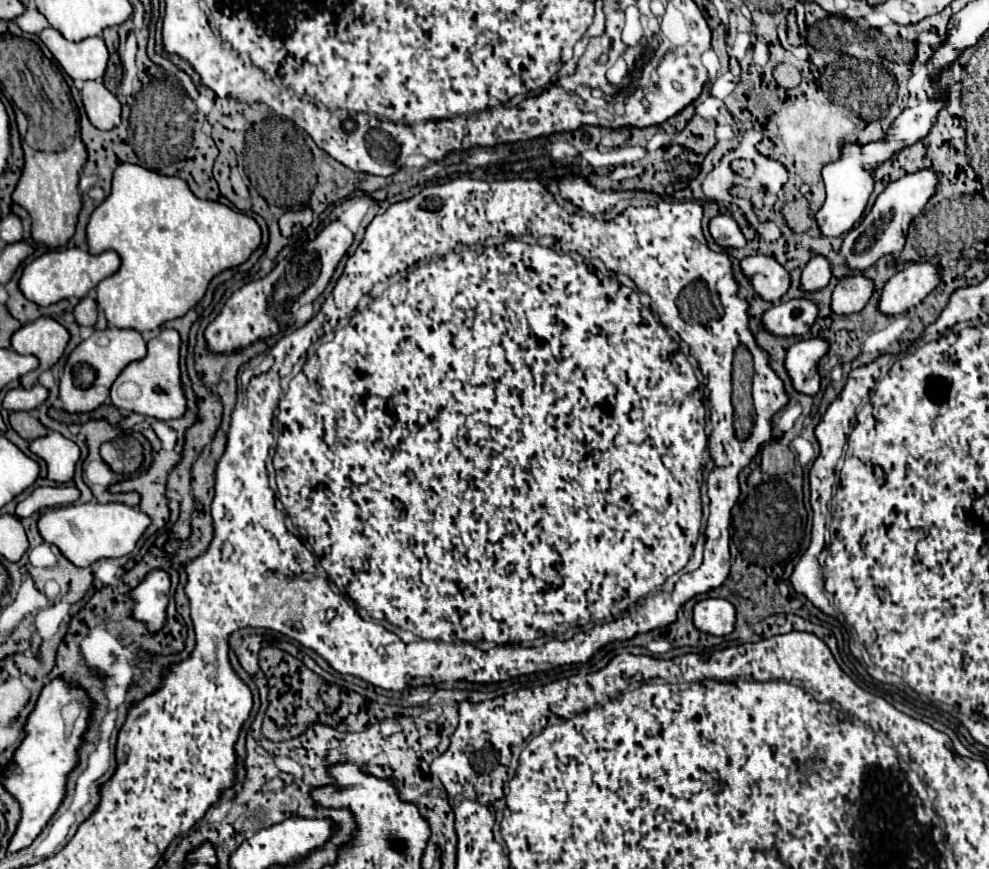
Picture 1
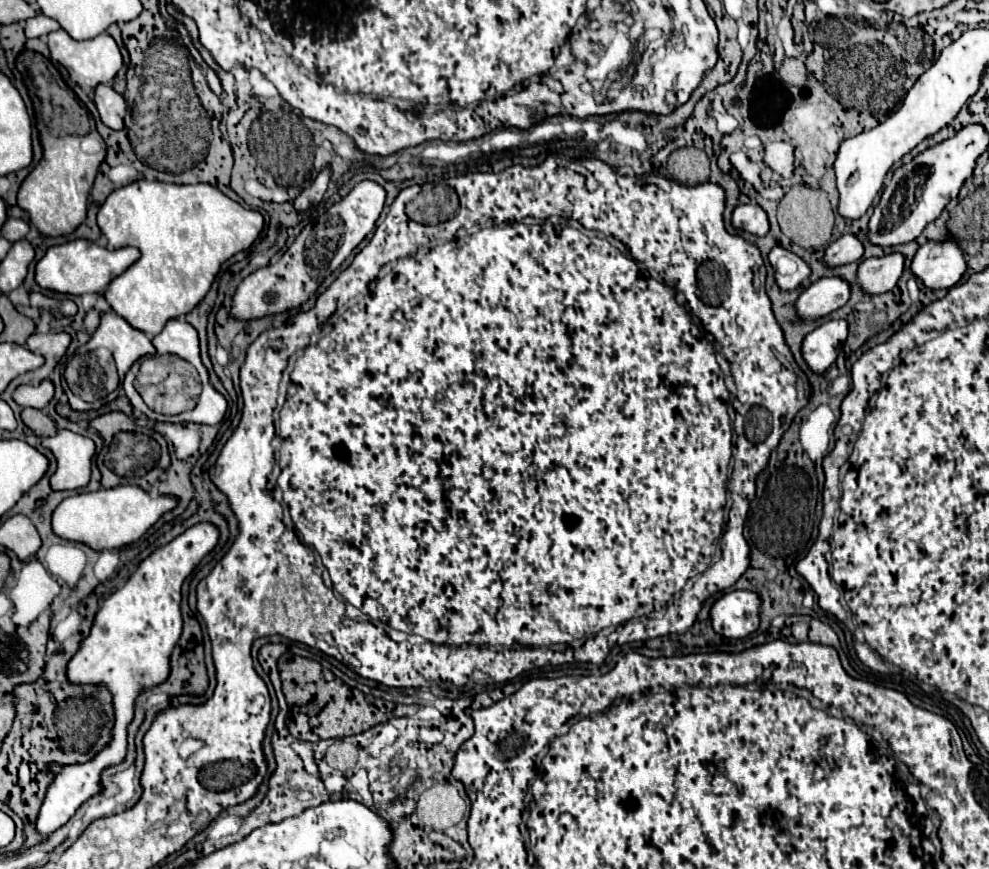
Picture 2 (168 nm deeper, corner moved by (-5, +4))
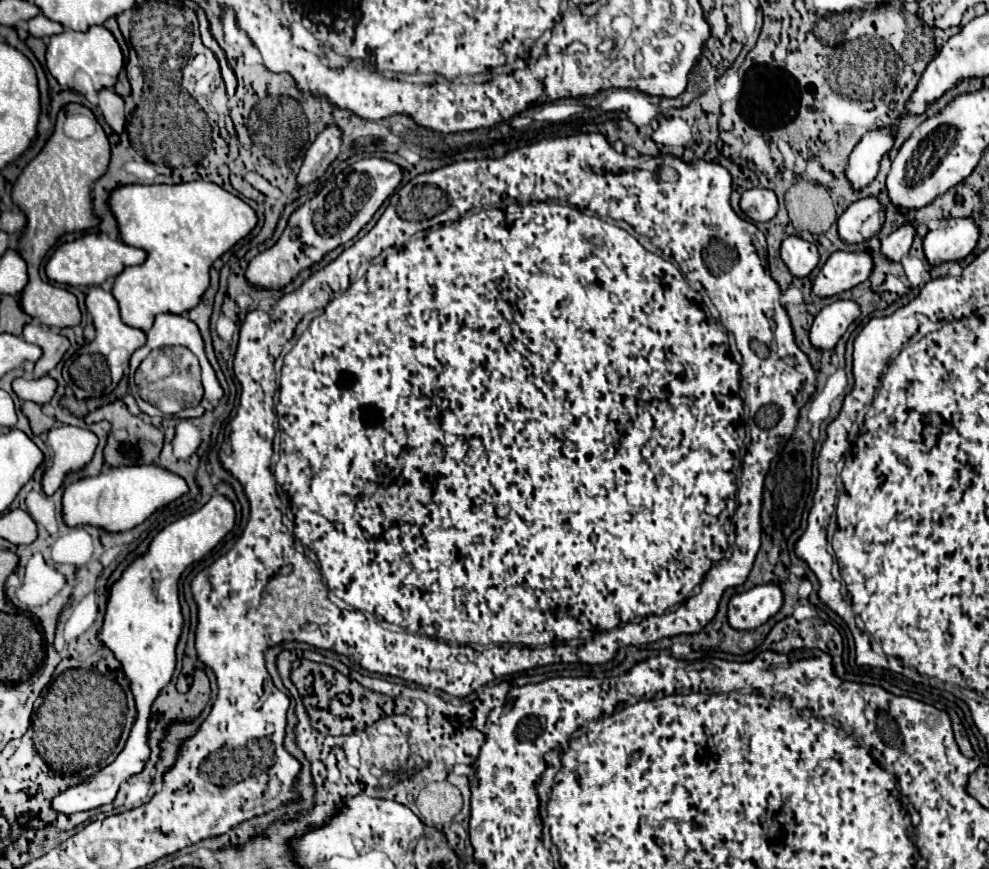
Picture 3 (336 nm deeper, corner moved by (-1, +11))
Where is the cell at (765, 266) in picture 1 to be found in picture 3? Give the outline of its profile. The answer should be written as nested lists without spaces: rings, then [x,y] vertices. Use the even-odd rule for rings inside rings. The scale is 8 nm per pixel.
[[[788,236],[782,242],[780,254],[782,254],[782,260],[786,262],[788,270],[798,278],[808,276],[816,268],[818,260],[820,260],[816,244],[806,242],[800,236]]]

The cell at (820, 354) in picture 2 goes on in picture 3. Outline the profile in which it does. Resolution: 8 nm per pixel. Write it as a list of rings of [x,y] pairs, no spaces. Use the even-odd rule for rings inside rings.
[[[836,300],[824,306],[814,318],[810,340],[816,348],[832,350],[846,328],[860,316],[860,306],[854,300]]]

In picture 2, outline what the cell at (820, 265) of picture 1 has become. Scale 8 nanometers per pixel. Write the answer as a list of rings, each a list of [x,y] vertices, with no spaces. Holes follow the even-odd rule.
[[[842,235],[826,247],[822,261],[826,267],[840,267],[852,261],[858,261],[862,253],[864,253],[862,243],[854,235]]]

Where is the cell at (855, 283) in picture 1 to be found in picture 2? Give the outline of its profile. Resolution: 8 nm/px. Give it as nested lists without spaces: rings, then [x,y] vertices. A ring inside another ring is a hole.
[[[890,253],[884,257],[864,259],[858,265],[856,279],[864,293],[882,295],[890,291],[904,271],[904,257],[900,253]]]

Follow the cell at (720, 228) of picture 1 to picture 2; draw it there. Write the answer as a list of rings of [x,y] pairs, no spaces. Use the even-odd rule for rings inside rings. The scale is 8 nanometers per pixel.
[[[754,203],[738,205],[734,209],[734,213],[732,213],[732,227],[736,231],[746,231],[746,233],[752,233],[752,235],[762,235],[762,237],[770,229],[766,213]]]

